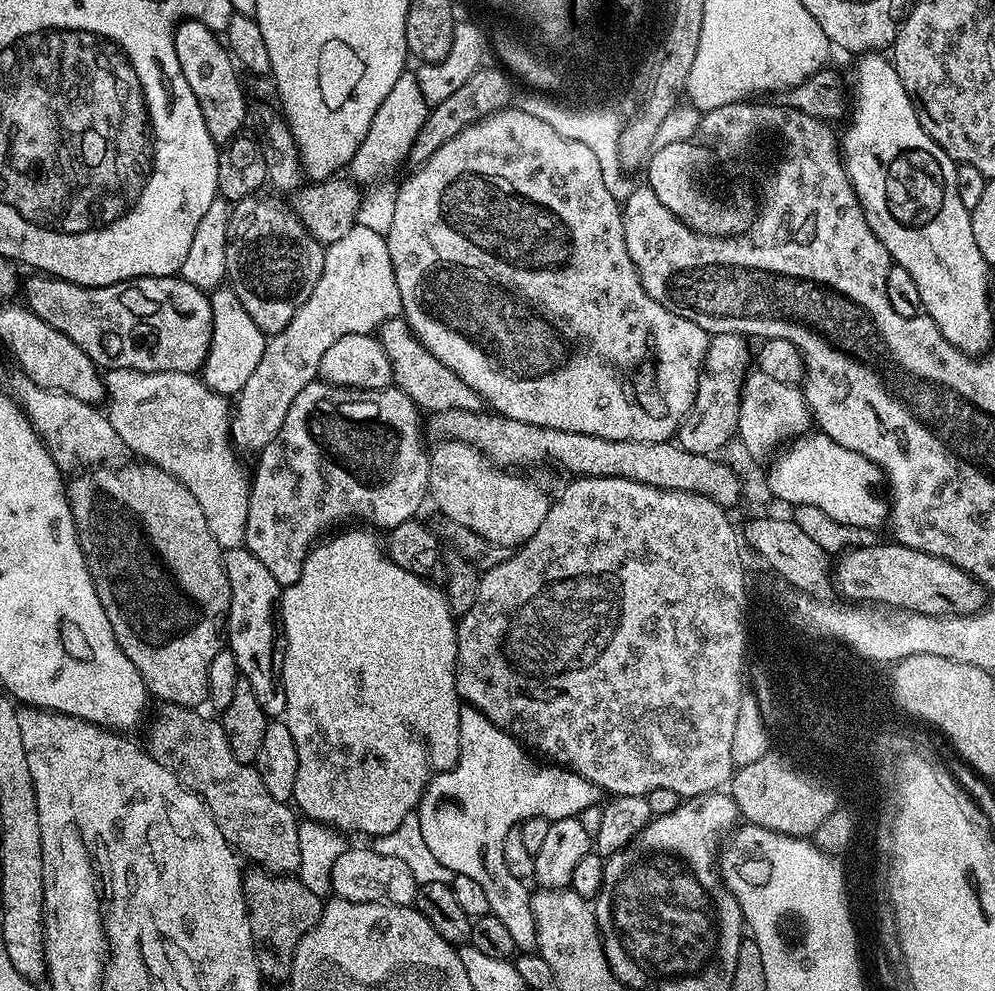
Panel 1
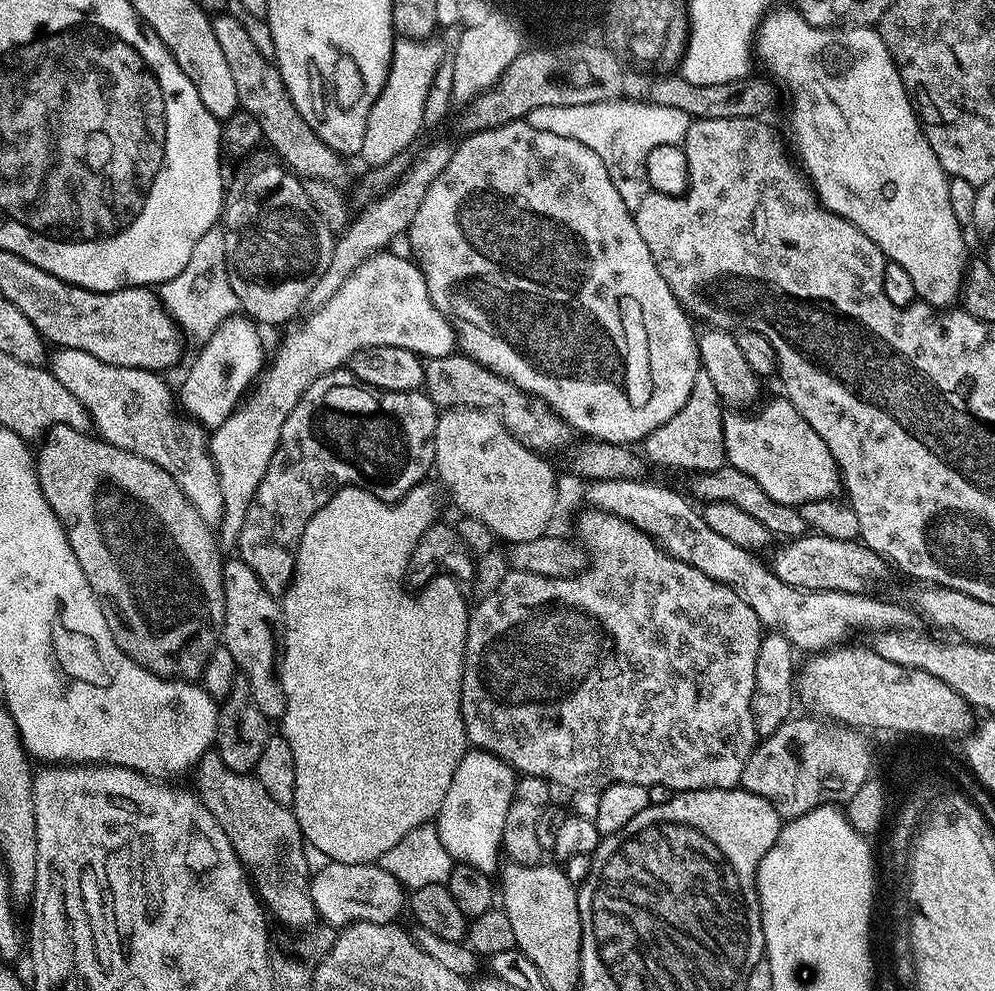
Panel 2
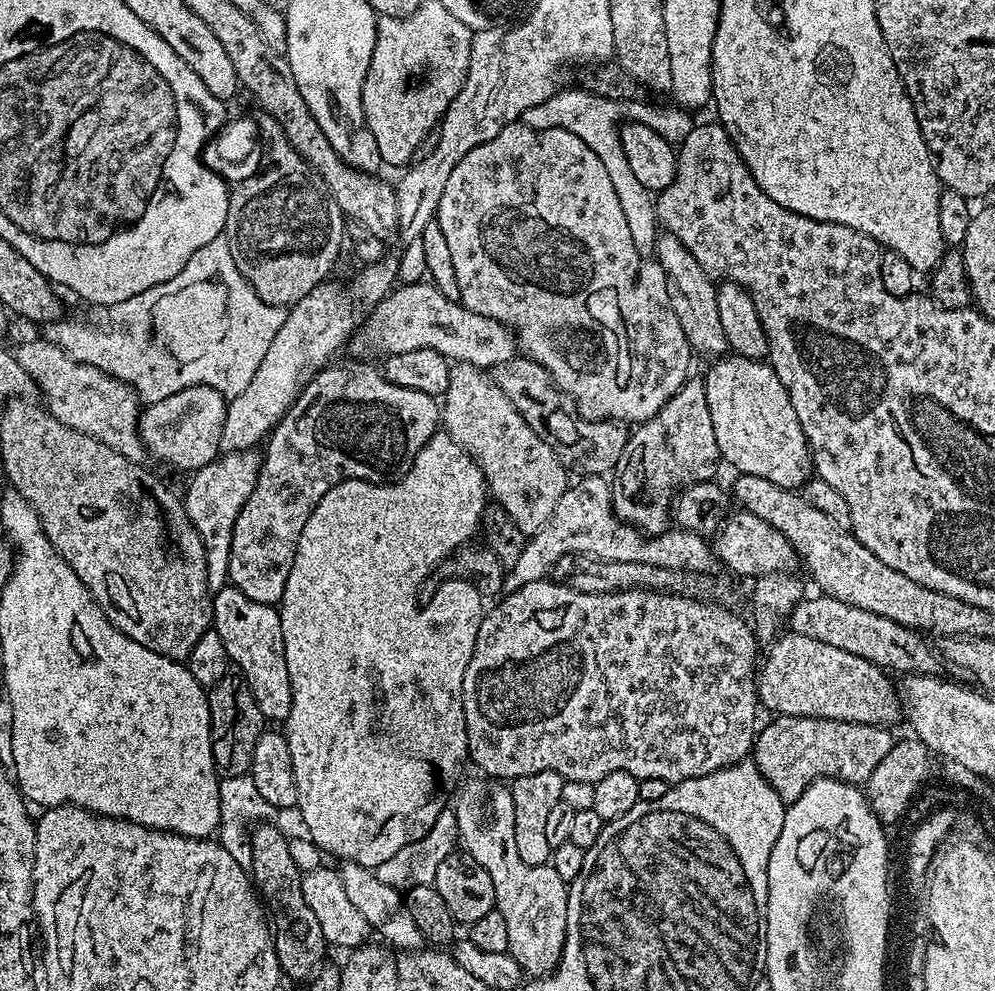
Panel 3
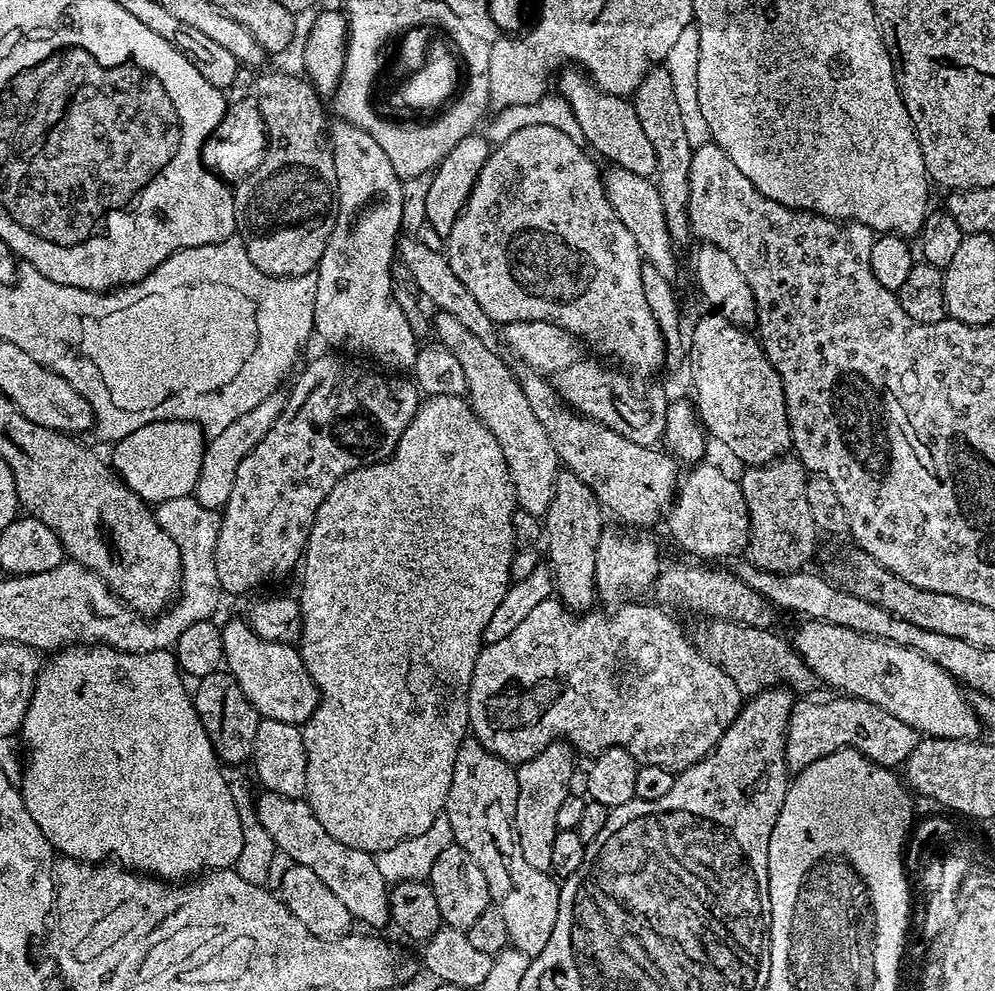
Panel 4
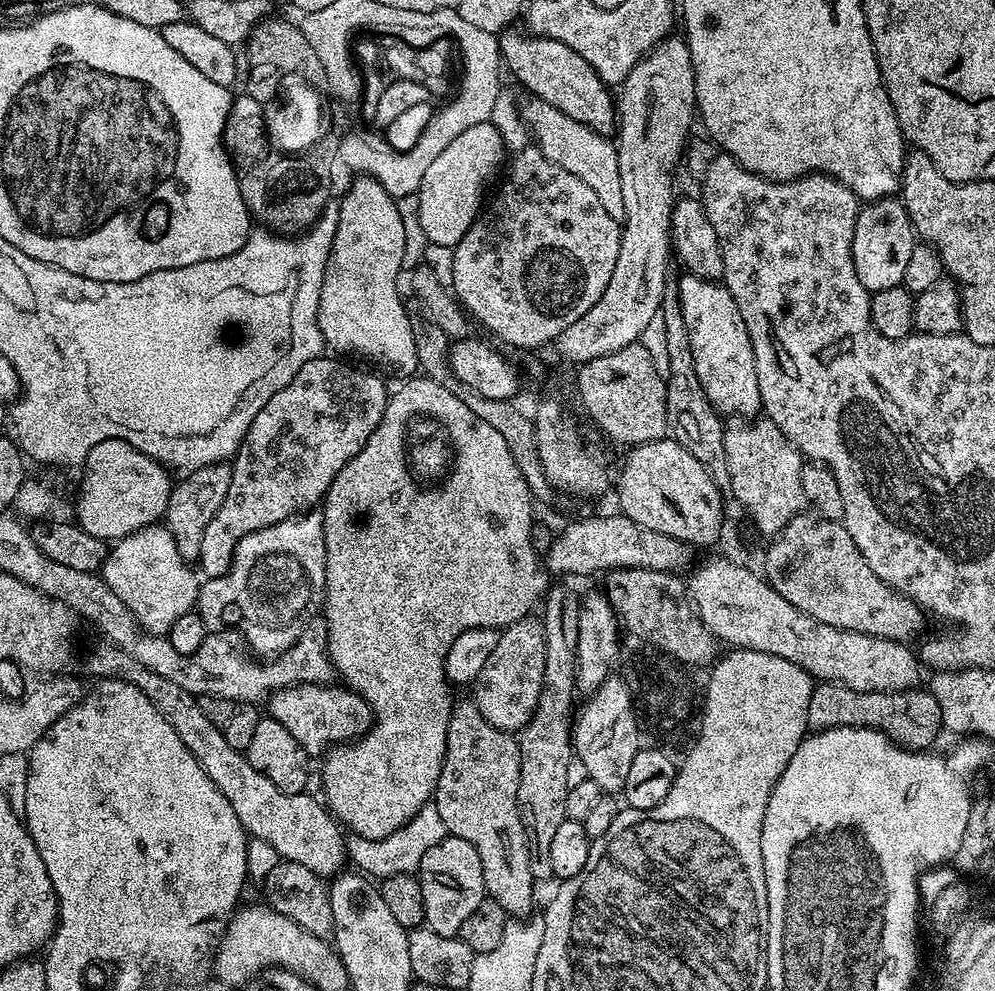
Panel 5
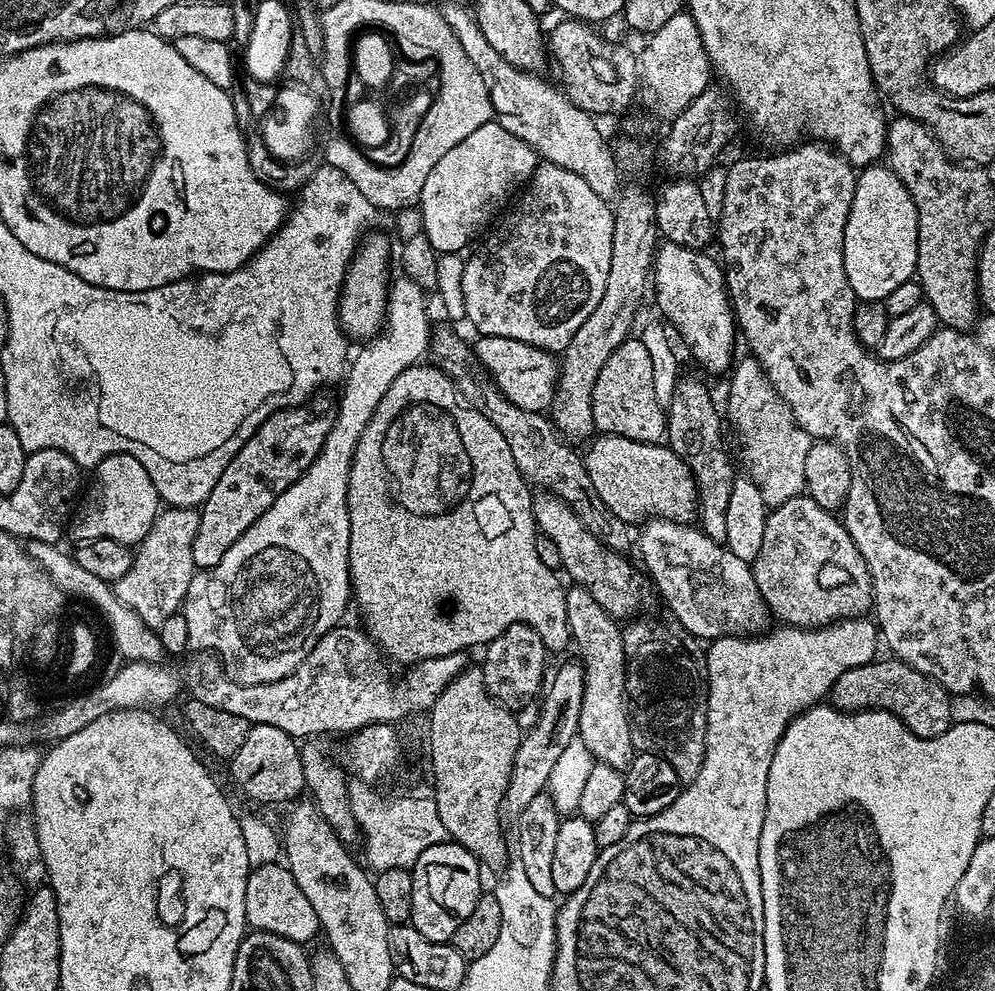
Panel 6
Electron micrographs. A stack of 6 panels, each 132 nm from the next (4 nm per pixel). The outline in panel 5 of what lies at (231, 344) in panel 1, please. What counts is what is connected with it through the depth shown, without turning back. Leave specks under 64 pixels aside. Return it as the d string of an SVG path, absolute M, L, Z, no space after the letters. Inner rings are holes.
M106 438L86 454L82 465L84 477L80 480L80 497L76 500L76 516L79 526L86 534L94 534L94 538L105 542L115 542L142 530L146 526L157 523L167 513L168 499L174 487L173 477L169 469L159 460L152 460L142 450L130 446L125 440Z

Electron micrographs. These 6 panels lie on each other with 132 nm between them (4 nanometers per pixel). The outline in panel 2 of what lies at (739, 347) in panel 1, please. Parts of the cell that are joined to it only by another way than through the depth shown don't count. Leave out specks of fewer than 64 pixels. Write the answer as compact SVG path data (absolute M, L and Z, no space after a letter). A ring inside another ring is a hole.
M701 369L695 375L693 389L682 410L642 442L645 459L666 468L688 470L695 474L716 472L725 467L727 456L724 450L723 413L724 404L714 382Z

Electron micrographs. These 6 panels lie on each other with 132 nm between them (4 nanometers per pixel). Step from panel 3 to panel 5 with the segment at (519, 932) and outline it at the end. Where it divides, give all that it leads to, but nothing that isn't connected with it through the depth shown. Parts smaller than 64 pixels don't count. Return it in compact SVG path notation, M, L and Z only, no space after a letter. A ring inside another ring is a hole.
M464 700L455 705L450 718L450 730L446 740L446 754L444 755L444 765L442 766L442 774L438 778L438 786L436 787L436 795L434 803L438 814L442 814L442 822L444 823L445 833L449 836L457 836L466 842L470 842L470 846L474 846L474 850L478 850L478 858L482 858L482 870L484 871L484 891L494 902L498 902L498 906L502 906L502 910L506 910L509 917L512 918L528 918L533 915L532 899L536 896L537 881L532 879L532 871L530 870L530 854L528 853L528 835L524 832L524 824L520 820L520 807L516 799L518 798L518 782L520 781L520 742L519 739L511 732L503 732L494 726L490 726L490 722L486 722L486 718L482 718L482 710L478 710L478 706L471 700Z

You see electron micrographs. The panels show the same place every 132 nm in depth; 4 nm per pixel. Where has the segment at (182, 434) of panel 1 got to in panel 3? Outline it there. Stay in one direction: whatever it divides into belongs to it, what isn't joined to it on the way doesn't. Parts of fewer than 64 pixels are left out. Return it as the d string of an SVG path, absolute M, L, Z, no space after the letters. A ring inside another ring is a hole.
M47 338L26 341L20 349L15 349L14 355L22 370L26 370L26 374L30 374L36 383L39 395L44 395L43 407L48 409L51 416L58 418L62 426L90 434L90 438L106 442L110 450L118 450L118 454L131 460L140 462L145 459L146 449L138 431L142 401L129 384L115 380L100 368L79 364Z

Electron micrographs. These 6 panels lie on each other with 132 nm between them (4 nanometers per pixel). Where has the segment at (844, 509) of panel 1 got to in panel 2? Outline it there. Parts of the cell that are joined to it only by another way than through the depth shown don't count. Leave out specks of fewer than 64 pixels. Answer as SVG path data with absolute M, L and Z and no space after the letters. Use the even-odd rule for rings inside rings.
M787 398L772 400L761 412L743 416L743 411L723 413L724 450L727 463L750 474L774 502L799 506L815 500L827 500L842 488L840 467L834 462L826 442L818 438L818 430L810 426Z

